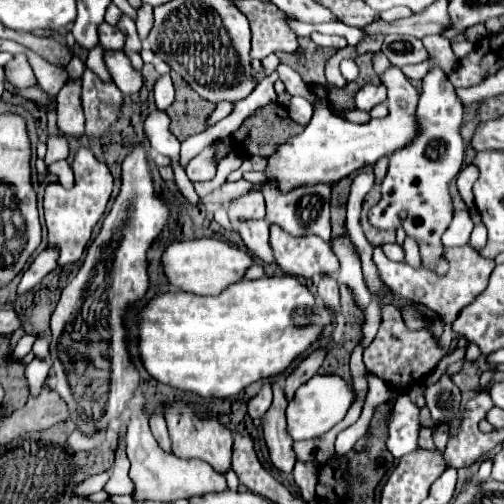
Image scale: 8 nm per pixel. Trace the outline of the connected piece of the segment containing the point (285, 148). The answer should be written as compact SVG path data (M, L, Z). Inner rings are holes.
M398 67L386 69L380 75L380 81L384 85L392 85L392 99L388 99L390 113L388 117L372 119L366 125L356 125L352 121L332 115L330 109L326 109L324 99L314 93L316 103L310 123L300 135L290 137L286 143L280 143L276 151L268 157L268 165L264 171L266 179L276 181L282 193L288 193L290 189L302 185L316 185L316 183L332 185L362 167L374 165L380 157L390 155L396 149L404 147L408 141L412 141L416 135L416 123L414 123L414 111L418 103L416 89Z

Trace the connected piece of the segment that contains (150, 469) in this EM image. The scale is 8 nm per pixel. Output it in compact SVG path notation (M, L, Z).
M138 391L128 403L128 433L126 433L126 455L130 459L130 479L134 483L132 497L136 501L166 501L186 499L192 495L202 495L208 491L224 491L226 479L216 473L206 461L198 459L178 459L172 453L164 453L148 429L146 399Z

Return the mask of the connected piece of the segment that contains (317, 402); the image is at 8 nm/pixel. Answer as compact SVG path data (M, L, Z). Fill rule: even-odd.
M314 375L310 381L298 387L294 397L286 407L286 431L294 441L300 439L316 439L330 431L338 421L344 419L348 407L352 405L354 395L348 391L348 385L342 377L336 375Z

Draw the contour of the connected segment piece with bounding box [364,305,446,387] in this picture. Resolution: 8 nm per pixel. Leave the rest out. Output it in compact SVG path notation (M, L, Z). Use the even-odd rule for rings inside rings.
M382 305L380 309L382 309L382 321L380 321L374 341L364 349L364 365L366 365L366 369L376 373L386 383L400 385L400 387L412 385L420 377L428 375L446 351L442 351L438 347L438 341L432 339L432 335L428 331L408 329L400 315L400 309L396 309L392 305Z

